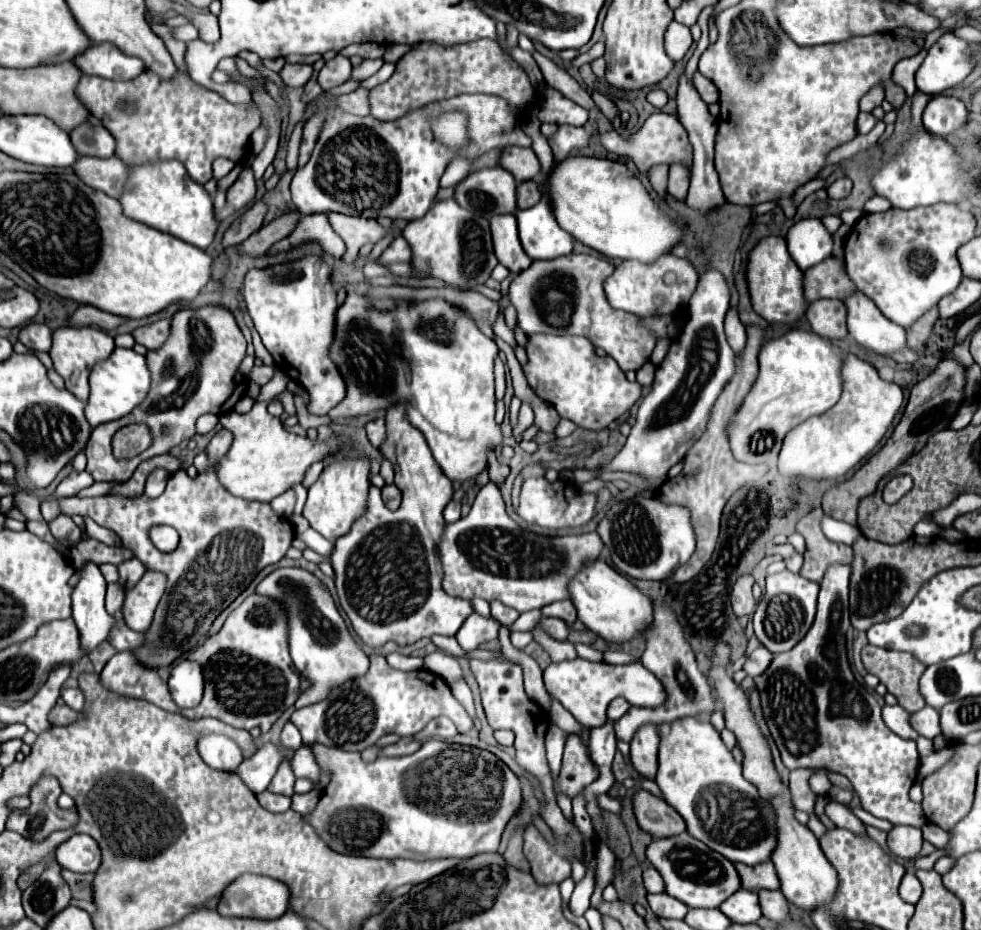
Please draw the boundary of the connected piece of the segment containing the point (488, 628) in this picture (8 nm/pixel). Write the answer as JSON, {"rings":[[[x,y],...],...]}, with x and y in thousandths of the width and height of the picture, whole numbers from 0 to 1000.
{"rings":[[[483,658],[481,662],[477,662],[477,667],[473,667],[471,675],[465,682],[467,692],[477,701],[487,697],[493,690],[506,688],[508,686],[508,677],[510,677],[510,669],[506,669],[502,662],[489,662],[487,658]]]}

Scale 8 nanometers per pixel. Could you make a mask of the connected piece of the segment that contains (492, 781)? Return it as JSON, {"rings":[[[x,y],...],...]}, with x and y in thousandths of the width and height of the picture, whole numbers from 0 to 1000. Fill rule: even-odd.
{"rings":[[[434,796],[426,809],[418,811],[418,813],[408,813],[408,815],[393,815],[387,813],[381,819],[369,819],[367,811],[359,811],[359,809],[351,809],[347,804],[334,804],[328,800],[320,800],[318,802],[322,819],[330,826],[334,826],[338,830],[338,839],[336,843],[330,847],[328,858],[322,867],[322,871],[314,877],[310,877],[310,882],[318,884],[318,888],[322,890],[322,895],[328,899],[328,903],[343,916],[351,916],[351,918],[363,918],[363,920],[377,920],[377,923],[420,923],[420,925],[442,925],[442,923],[481,923],[485,918],[495,918],[495,916],[506,916],[510,910],[510,901],[512,895],[516,890],[516,886],[524,880],[524,875],[530,873],[532,869],[532,847],[530,847],[530,839],[528,834],[502,809],[497,806],[489,806],[483,802],[473,802],[473,800],[457,800],[457,798],[449,798],[449,796]]]}

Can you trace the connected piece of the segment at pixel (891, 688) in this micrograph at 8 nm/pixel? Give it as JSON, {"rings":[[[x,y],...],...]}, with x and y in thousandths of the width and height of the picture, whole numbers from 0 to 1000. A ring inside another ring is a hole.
{"rings":[[[881,695],[879,712],[887,725],[903,735],[905,744],[915,751],[915,757],[922,763],[934,766],[944,759],[936,740],[936,731],[944,720],[942,712],[930,708],[926,701],[897,699],[895,695]]]}

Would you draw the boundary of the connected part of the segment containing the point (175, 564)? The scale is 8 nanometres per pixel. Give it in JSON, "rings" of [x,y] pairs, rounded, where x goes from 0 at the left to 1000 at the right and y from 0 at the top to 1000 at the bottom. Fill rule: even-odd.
{"rings":[[[188,505],[173,510],[169,527],[159,538],[147,531],[141,535],[108,531],[102,535],[61,535],[59,542],[67,555],[90,555],[98,563],[118,572],[124,587],[130,589],[149,613],[169,617],[169,637],[153,675],[147,680],[147,692],[133,699],[147,718],[157,720],[173,716],[179,708],[200,697],[202,690],[212,684],[224,658],[241,645],[267,611],[285,604],[300,581],[300,570],[292,557],[283,557],[275,542],[253,540],[251,546],[251,538],[234,533],[222,520],[218,505],[202,510],[200,516]],[[161,563],[175,566],[183,574],[183,589],[175,596],[165,596],[153,581],[153,568]],[[239,570],[249,570],[259,578],[220,578]]]}

